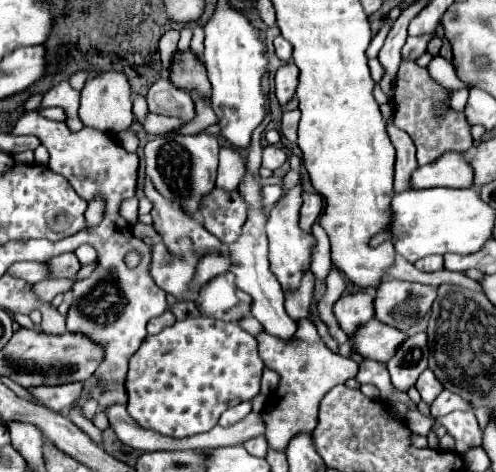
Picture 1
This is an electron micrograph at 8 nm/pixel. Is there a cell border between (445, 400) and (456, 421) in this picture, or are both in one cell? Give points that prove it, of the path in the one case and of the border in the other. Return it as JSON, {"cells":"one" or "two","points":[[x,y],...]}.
{"cells":"two","points":[[438,419],[457,410],[474,411]]}

